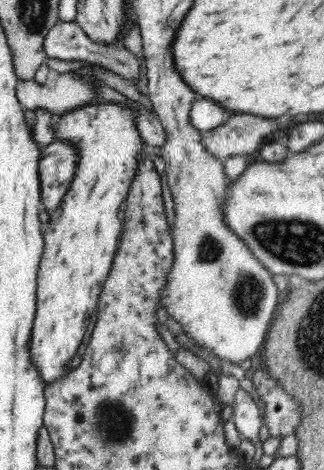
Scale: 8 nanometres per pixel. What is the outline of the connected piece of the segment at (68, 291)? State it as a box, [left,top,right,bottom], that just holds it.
[29,102,145,387]

